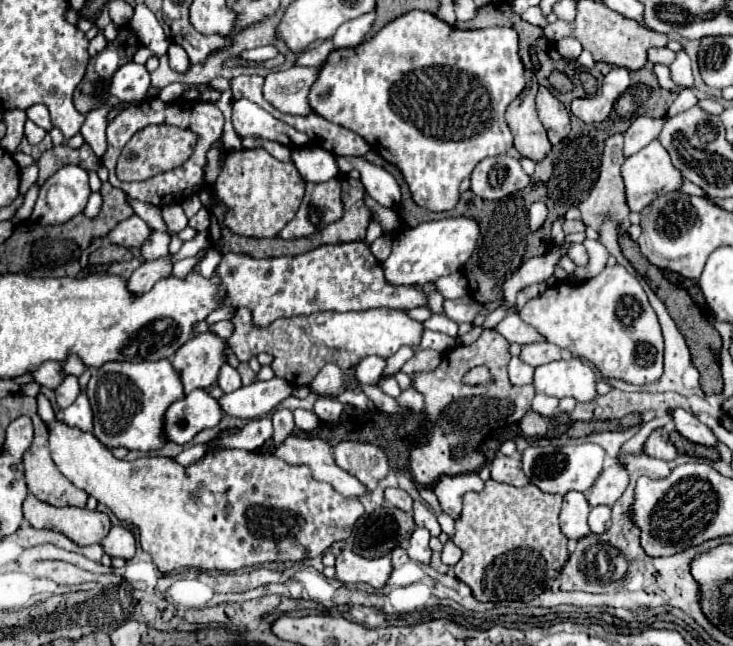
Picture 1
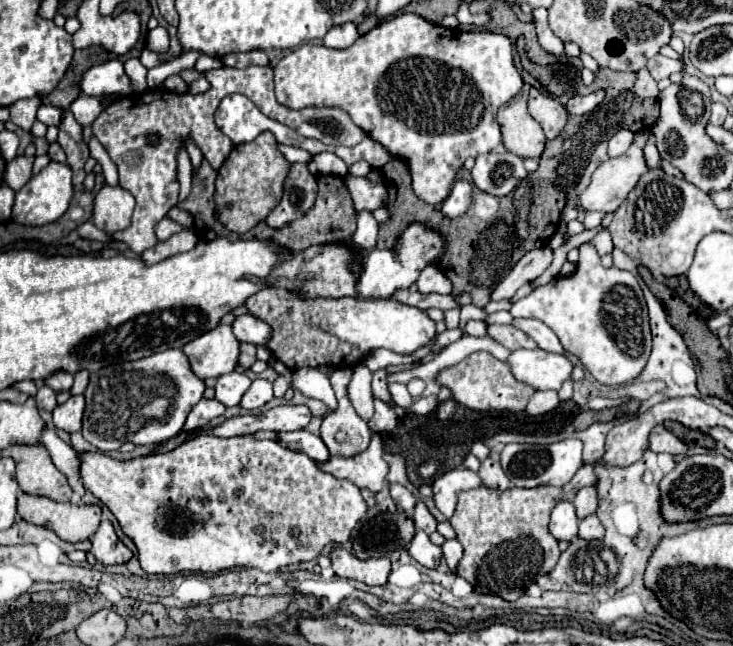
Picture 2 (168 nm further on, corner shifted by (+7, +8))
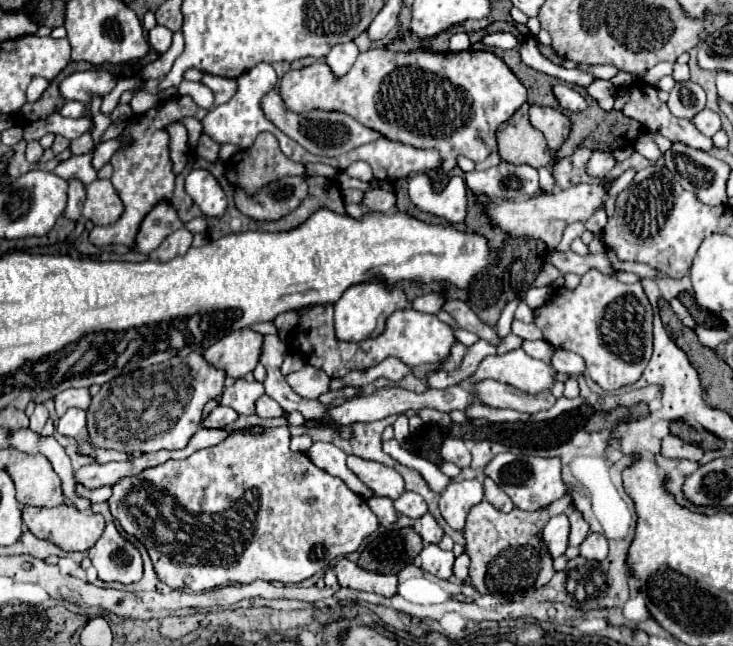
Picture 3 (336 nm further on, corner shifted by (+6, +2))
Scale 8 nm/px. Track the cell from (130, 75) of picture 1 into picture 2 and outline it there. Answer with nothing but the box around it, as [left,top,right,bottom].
[79,59,133,97]

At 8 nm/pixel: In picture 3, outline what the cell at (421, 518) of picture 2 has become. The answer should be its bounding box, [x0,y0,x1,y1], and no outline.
[420,513,444,543]

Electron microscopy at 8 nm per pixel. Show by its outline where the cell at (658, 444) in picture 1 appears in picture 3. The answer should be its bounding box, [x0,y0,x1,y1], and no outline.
[662,435,702,461]

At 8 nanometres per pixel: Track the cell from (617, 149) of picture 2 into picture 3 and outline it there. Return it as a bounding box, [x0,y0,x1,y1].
[588,151,616,177]

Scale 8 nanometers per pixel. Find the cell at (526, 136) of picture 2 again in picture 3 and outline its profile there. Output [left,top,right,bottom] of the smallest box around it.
[498,103,552,167]

